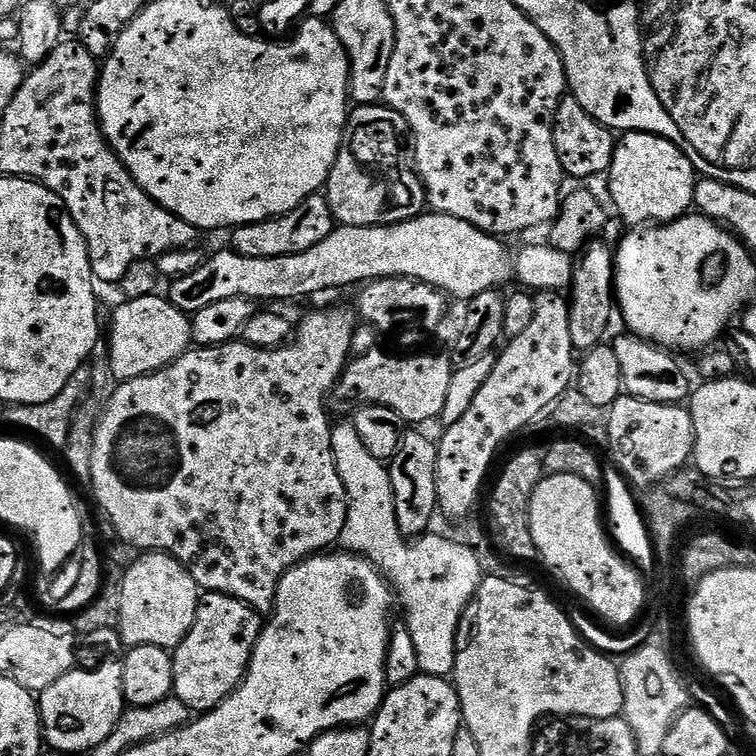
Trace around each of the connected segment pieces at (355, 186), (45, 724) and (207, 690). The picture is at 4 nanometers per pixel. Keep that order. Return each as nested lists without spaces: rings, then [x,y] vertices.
[[[365,104],[351,109],[344,141],[326,185],[330,210],[337,222],[346,226],[374,226],[425,215],[428,193],[416,173],[409,140],[406,118],[392,108]]]
[[[123,659],[108,660],[105,664],[97,666],[93,672],[87,672],[83,666],[77,666],[66,673],[58,682],[54,682],[45,692],[39,693],[38,703],[40,706],[40,726],[44,730],[44,743],[56,752],[84,752],[91,753],[114,730],[114,726],[120,720],[126,707],[122,694],[122,666]]]
[[[204,592],[190,634],[186,634],[184,641],[174,649],[172,690],[175,699],[196,714],[217,708],[244,681],[261,627],[261,613],[246,602],[221,592]]]

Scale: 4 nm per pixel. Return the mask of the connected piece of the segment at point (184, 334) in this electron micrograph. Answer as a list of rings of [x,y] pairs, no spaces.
[[[163,295],[124,300],[121,308],[112,316],[113,372],[120,382],[139,376],[149,376],[173,364],[179,356],[193,347],[192,322],[189,313],[174,306],[171,299]]]

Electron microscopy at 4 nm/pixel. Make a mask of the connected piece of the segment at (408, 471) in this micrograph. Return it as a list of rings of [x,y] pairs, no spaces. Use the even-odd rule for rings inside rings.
[[[405,431],[398,450],[393,454],[388,468],[390,482],[393,486],[394,510],[398,530],[406,538],[425,535],[432,524],[432,519],[438,516],[436,502],[436,453],[437,441],[423,436],[423,431]]]

